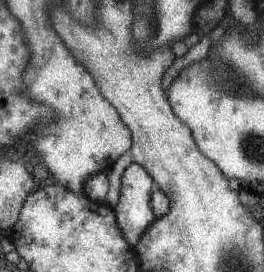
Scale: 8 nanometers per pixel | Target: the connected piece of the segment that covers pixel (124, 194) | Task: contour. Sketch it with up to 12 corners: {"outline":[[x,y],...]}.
{"outline":[[140,164],[121,175],[117,225],[131,246],[156,218],[152,175]]}

